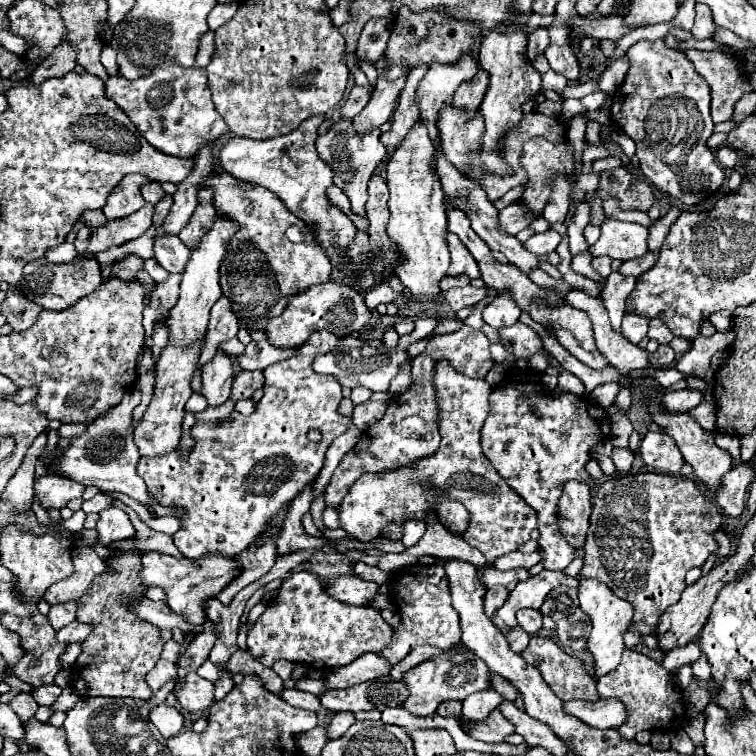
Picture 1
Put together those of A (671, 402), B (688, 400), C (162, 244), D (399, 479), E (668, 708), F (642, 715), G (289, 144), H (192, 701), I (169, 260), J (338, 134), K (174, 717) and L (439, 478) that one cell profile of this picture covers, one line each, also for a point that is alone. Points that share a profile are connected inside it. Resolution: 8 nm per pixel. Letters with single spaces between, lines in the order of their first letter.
A B
C I
D L
E F
G
H
J
K

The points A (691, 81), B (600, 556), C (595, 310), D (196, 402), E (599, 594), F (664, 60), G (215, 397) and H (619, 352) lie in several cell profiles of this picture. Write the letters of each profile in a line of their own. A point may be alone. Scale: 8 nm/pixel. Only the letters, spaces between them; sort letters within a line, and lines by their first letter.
A F
B
C H
D
E
G

